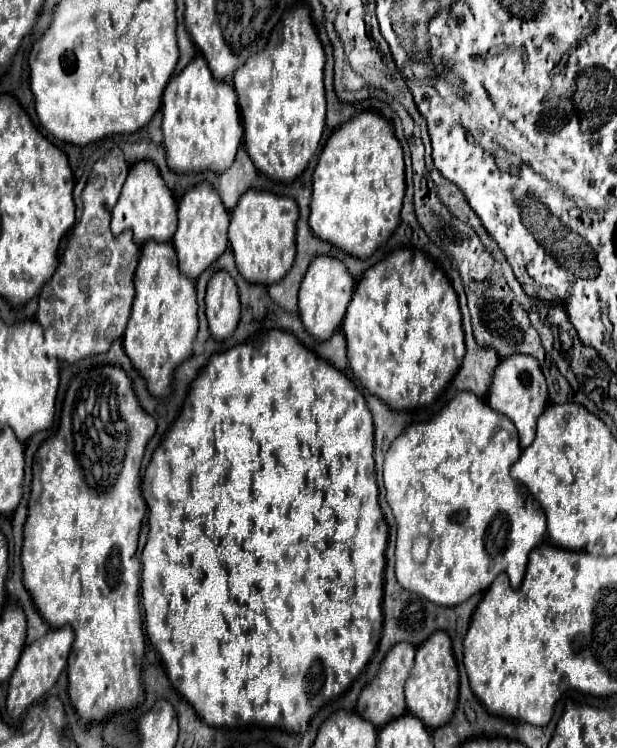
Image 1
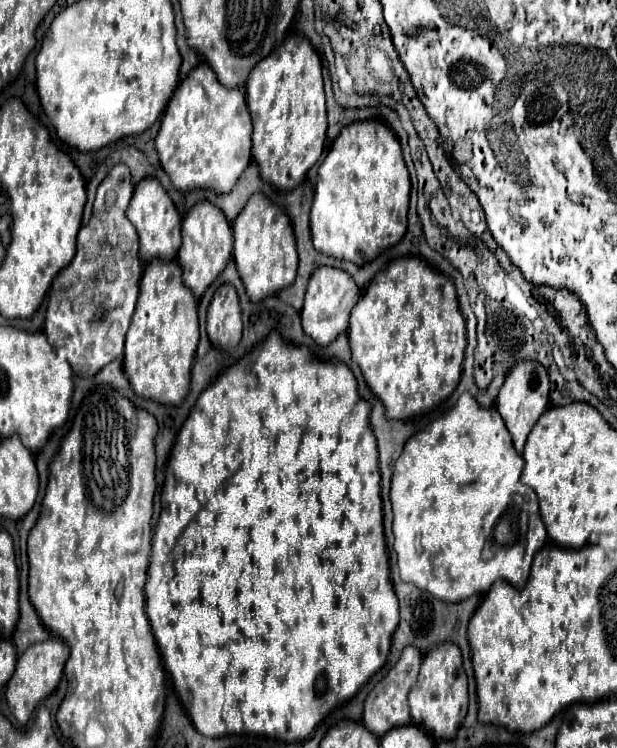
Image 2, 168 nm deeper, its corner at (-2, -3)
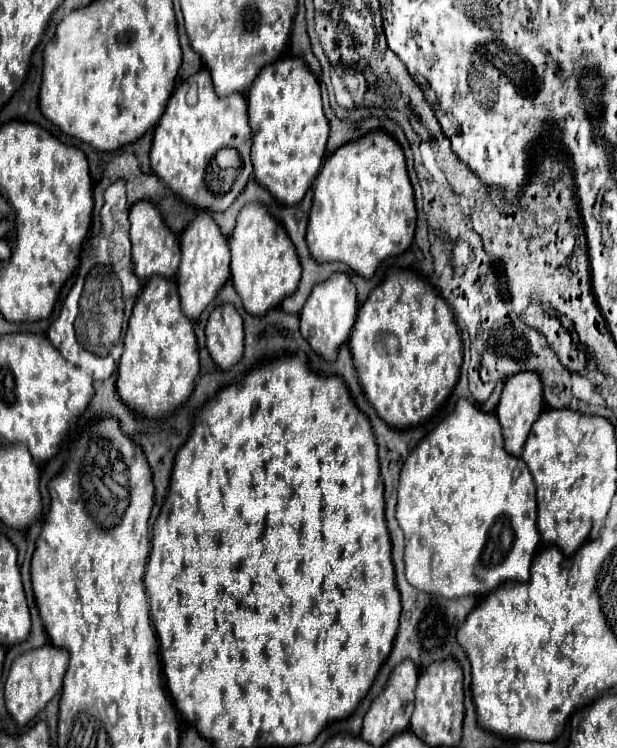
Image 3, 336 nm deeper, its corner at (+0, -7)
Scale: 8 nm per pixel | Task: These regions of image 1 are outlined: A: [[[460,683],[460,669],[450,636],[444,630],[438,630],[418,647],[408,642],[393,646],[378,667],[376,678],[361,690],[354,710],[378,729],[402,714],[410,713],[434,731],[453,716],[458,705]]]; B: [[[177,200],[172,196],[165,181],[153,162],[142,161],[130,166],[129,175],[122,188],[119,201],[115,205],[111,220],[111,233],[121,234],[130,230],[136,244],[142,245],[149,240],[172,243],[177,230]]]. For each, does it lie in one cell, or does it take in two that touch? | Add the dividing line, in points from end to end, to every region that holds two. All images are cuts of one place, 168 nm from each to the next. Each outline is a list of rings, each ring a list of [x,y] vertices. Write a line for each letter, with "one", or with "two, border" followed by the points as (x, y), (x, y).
A: two, border (416, 647), (412, 668), (403, 686), (403, 697), (408, 712)
B: one

